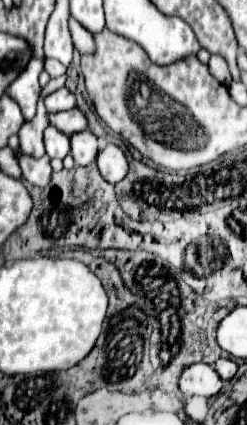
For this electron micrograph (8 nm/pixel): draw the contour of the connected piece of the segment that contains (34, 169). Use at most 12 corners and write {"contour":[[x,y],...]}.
{"contour":[[19,157],[23,179],[45,187],[51,177],[49,157]]}

